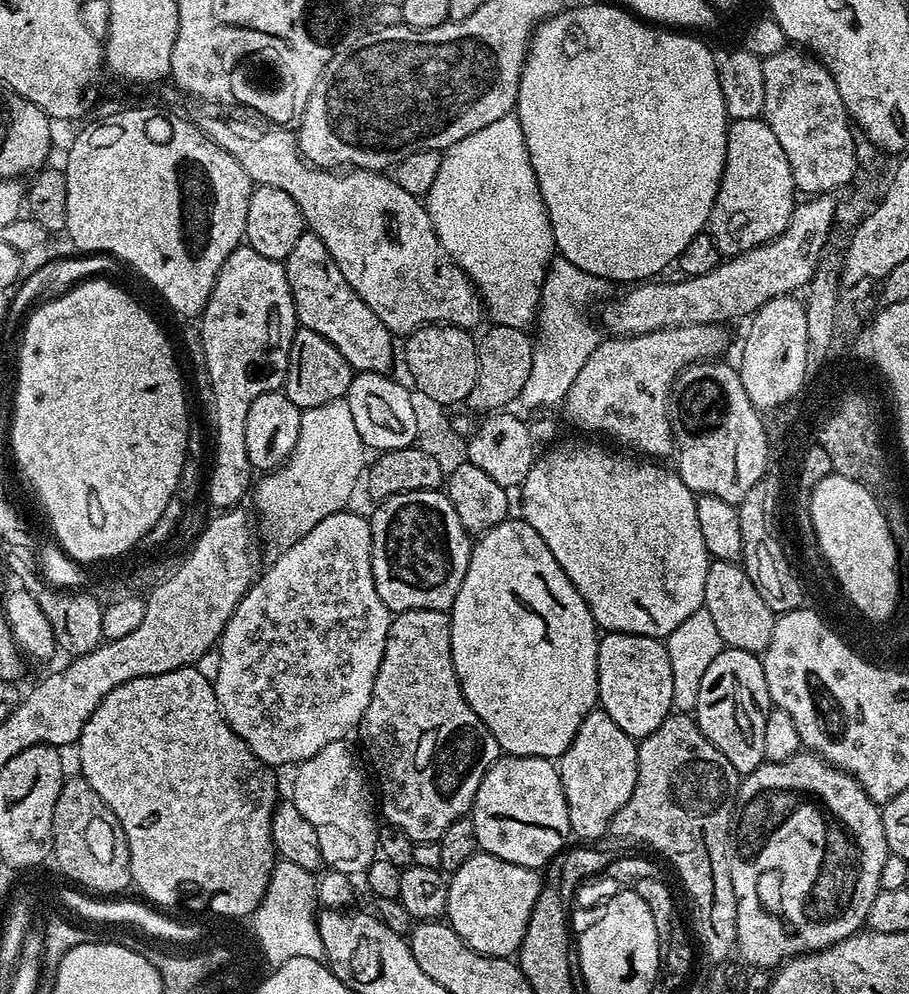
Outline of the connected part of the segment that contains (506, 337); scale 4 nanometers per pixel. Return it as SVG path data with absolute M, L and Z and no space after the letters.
M492 324L489 332L479 337L476 353L478 354L478 378L474 382L474 390L470 390L466 404L472 407L473 413L491 414L497 410L504 410L509 407L511 400L520 400L522 386L526 386L526 378L530 378L530 366L532 365L532 350L534 340L525 329L507 328L501 324Z

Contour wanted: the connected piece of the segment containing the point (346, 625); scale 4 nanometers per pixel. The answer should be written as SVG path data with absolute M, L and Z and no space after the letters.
M353 510L335 512L318 522L302 538L283 549L284 552L268 569L261 571L248 588L248 593L234 610L230 622L224 628L222 648L219 653L220 665L214 681L216 697L229 726L236 731L250 746L250 750L260 761L269 766L276 764L299 765L301 761L313 758L330 742L345 739L348 731L359 729L360 720L366 714L366 706L370 706L370 698L374 694L374 682L378 674L378 666L382 666L382 654L386 650L386 638L392 625L393 613L389 612L386 602L378 598L378 590L374 586L372 573L372 525L367 515L359 516Z

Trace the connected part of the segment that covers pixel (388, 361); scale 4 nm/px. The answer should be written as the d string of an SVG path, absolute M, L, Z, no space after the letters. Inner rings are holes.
M305 230L298 242L294 242L286 267L299 327L322 334L322 338L329 340L356 372L387 373L392 364L393 333L389 332L378 314L358 298L350 282L346 282L334 258L330 258L322 238Z

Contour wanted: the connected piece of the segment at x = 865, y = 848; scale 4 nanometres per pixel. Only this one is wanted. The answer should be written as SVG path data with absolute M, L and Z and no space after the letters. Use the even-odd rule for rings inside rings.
M801 750L795 756L782 762L767 762L758 765L749 776L740 781L740 790L736 798L734 813L734 843L730 848L730 882L734 886L734 898L738 906L738 926L736 927L736 952L756 970L772 970L789 961L794 956L803 956L809 952L821 952L831 944L842 942L847 936L854 936L865 927L868 911L874 898L881 892L880 875L882 866L889 856L886 830L882 826L881 809L866 794L866 790L853 778L832 764Z

